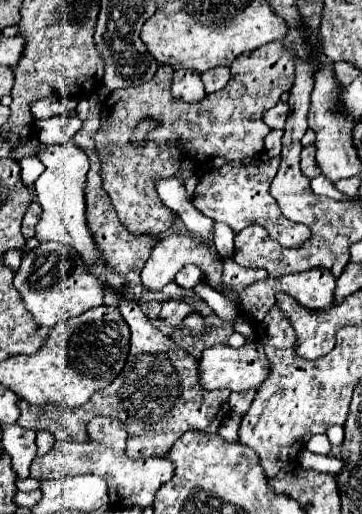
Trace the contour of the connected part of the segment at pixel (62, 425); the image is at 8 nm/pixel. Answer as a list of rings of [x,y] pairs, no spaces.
[[[104,286],[104,292],[118,300],[120,314],[130,328],[130,354],[124,370],[112,380],[112,384],[98,390],[88,400],[88,404],[78,408],[66,408],[58,404],[34,406],[26,400],[18,400],[18,408],[22,412],[18,424],[34,432],[48,430],[54,440],[86,442],[90,440],[86,426],[92,416],[114,416],[124,422],[128,432],[124,454],[130,458],[164,456],[174,440],[178,440],[178,436],[188,430],[202,430],[210,434],[218,432],[222,420],[230,414],[230,390],[202,392],[202,388],[198,388],[196,358],[184,352],[184,348],[178,346],[172,338],[156,330],[136,300],[122,296],[122,292],[114,292],[110,286]]]

